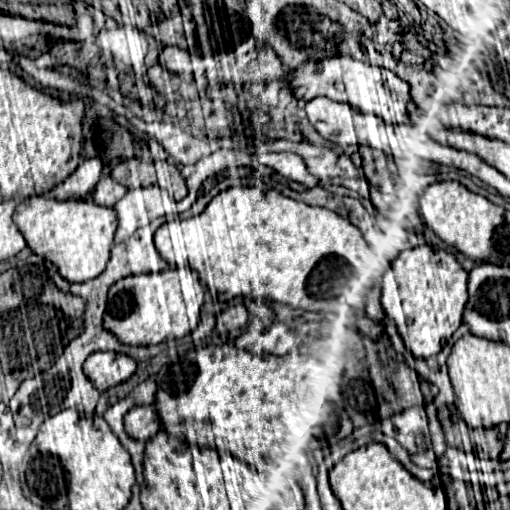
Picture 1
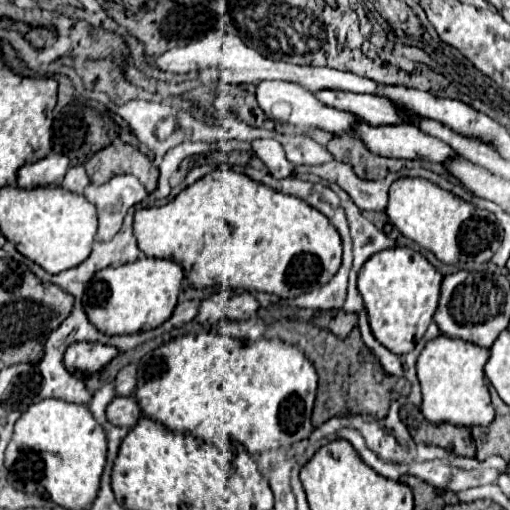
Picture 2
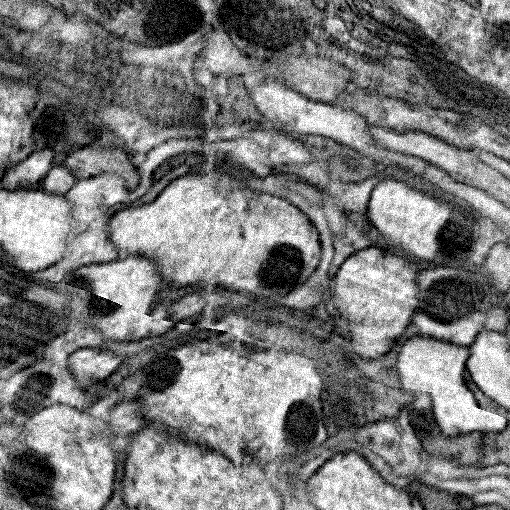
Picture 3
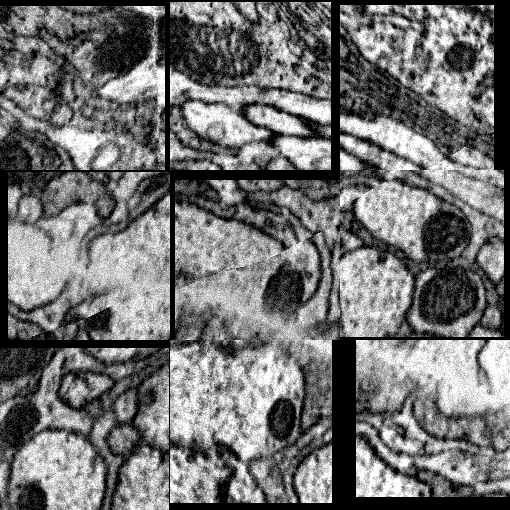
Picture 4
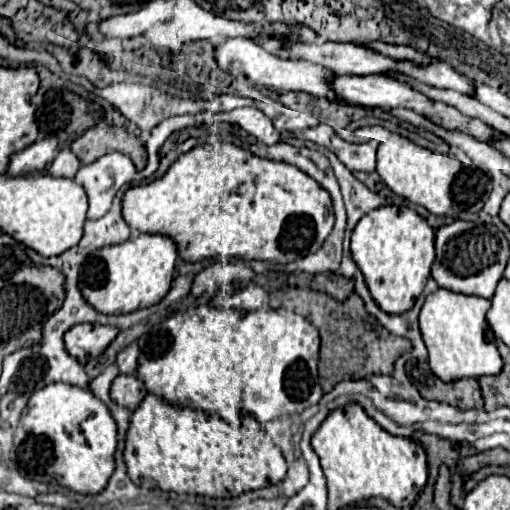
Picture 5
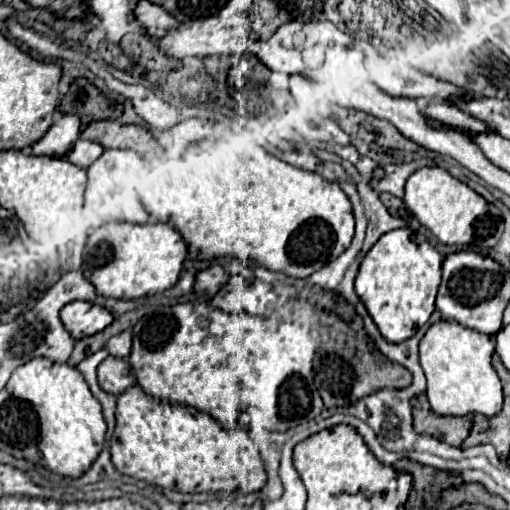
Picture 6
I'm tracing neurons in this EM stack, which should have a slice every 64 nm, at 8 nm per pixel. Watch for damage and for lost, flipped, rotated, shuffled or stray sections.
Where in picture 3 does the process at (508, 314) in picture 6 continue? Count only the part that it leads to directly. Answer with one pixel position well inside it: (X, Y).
(497, 320)

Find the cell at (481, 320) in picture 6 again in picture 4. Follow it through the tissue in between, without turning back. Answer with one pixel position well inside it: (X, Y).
(450, 303)

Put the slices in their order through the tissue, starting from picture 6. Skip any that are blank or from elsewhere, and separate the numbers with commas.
6, 1, 3, 5, 2, 4

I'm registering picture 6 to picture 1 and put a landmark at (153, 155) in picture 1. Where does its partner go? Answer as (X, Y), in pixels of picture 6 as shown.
(132, 116)

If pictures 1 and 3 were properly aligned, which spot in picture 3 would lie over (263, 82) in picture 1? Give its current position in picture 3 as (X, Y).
(212, 71)

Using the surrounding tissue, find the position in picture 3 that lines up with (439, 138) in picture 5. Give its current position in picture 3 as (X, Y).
(463, 193)

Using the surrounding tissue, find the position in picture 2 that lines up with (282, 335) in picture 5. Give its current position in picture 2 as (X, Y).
(276, 370)

